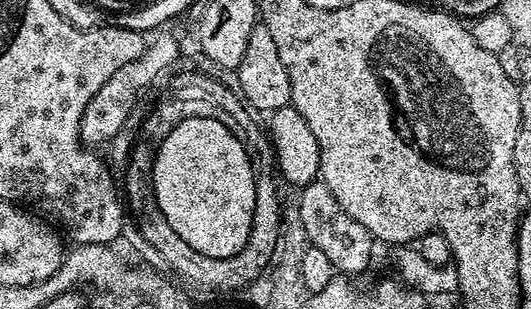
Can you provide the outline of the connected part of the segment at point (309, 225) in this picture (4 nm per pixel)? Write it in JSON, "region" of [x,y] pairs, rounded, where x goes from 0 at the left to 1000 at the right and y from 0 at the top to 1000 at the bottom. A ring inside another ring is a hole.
{"region":[[[603,576],[574,599],[563,621],[569,625],[561,634],[557,670],[582,796],[612,819],[631,883],[661,887],[659,880],[685,877],[708,799],[708,780],[697,751],[685,744],[685,731],[678,731],[670,706],[659,702],[648,683],[648,667],[633,654],[625,615],[618,615],[618,602]]]}

